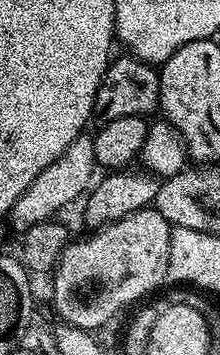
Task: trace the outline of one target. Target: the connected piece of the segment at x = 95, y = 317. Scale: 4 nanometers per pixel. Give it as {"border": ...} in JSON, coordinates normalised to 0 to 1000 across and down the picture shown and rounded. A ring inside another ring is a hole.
{"border":[[[677,580],[514,631],[441,639],[368,676],[332,673],[291,696],[227,777],[236,856],[277,890],[268,899],[336,921],[441,930],[500,910],[577,856],[650,848],[668,823],[750,797],[782,648],[786,634],[736,614],[727,594]]]}

